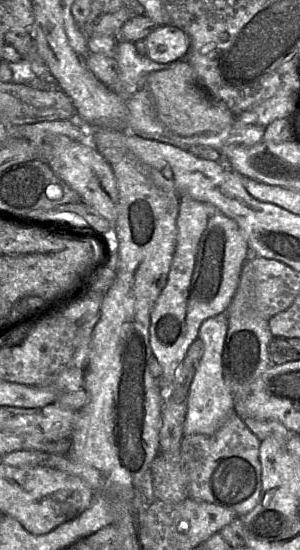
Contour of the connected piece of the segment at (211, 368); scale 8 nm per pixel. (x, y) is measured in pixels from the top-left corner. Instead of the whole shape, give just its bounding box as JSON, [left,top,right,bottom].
[184,312,234,435]

